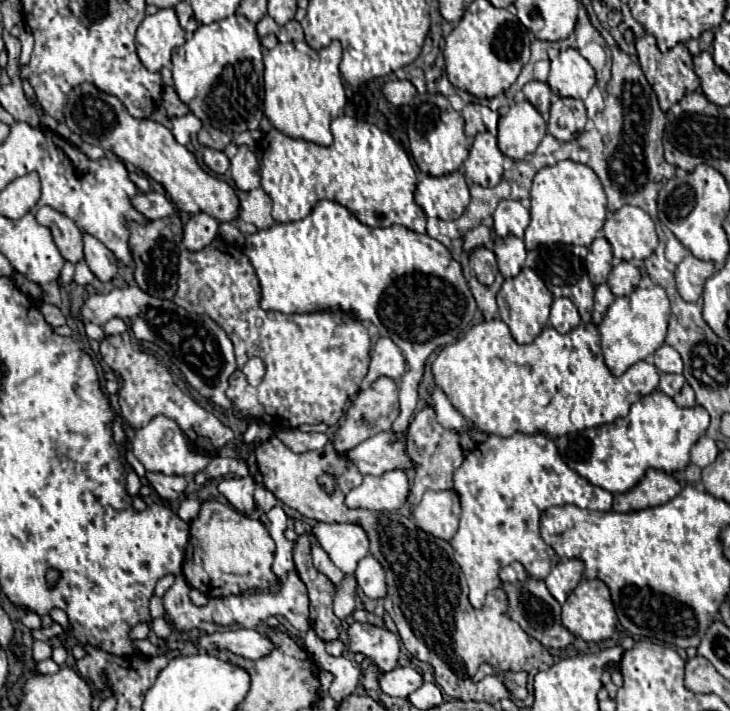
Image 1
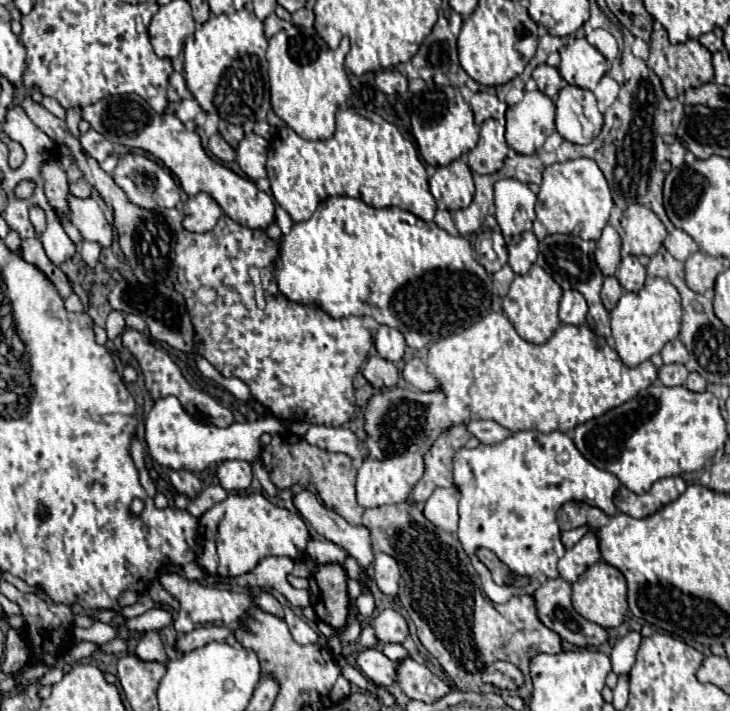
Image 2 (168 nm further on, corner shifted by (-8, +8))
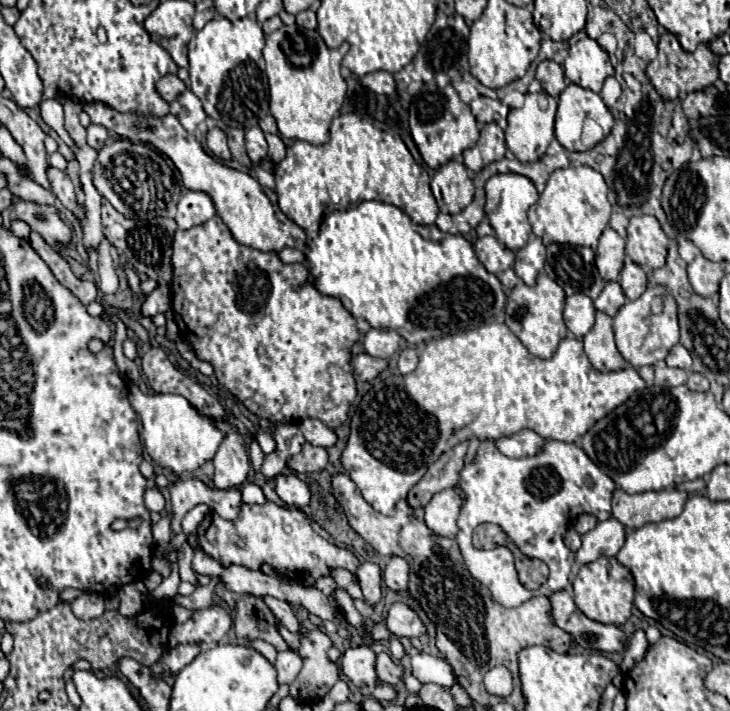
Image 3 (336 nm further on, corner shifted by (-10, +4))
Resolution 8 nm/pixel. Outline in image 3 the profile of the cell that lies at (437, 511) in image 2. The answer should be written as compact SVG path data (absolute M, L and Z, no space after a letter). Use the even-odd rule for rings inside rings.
M456 488L438 492L424 508L426 526L438 536L454 538L458 532L456 520L458 520L460 504L462 504L462 498Z

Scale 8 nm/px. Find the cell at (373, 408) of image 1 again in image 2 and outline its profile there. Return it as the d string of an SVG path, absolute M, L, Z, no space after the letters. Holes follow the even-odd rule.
M370 356L362 368L362 376L374 386L374 390L382 390L396 384L398 368L390 360L384 360L380 356Z

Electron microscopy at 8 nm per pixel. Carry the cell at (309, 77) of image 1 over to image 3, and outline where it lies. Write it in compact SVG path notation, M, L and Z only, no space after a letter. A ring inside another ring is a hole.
M282 26L266 36L264 60L270 86L270 114L276 118L282 136L306 140L316 146L330 140L332 118L340 112L348 90L340 74L340 64L346 52L346 42L338 50L330 50L316 30L298 26Z

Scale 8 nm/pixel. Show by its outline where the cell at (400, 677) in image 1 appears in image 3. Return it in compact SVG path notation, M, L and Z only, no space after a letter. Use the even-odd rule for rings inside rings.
M354 646L342 654L342 672L358 686L374 690L376 676L376 652L370 646Z

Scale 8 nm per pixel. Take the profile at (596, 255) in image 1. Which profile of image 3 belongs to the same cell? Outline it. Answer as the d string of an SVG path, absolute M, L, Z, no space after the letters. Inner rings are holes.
M606 228L600 236L600 244L596 250L596 268L600 276L610 282L616 280L622 270L624 260L624 240L618 236L616 230Z

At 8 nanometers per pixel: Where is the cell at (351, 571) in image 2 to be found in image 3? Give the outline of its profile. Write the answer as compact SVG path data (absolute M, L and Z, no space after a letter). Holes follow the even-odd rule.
M362 562L360 568L354 572L354 576L358 578L358 584L362 588L362 594L364 594L364 602L368 606L374 606L380 596L382 596L382 590L380 590L380 582L382 582L382 576L380 576L380 568L372 562Z

